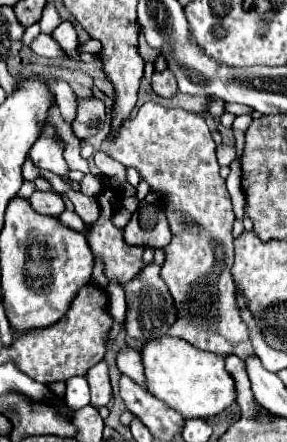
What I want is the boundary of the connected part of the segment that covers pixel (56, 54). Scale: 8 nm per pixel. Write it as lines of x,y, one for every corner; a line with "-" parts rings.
39,34
39,36
33,40
31,50
33,50
37,56
43,56
43,58
67,60
65,50
59,46
59,42
57,42
51,34

